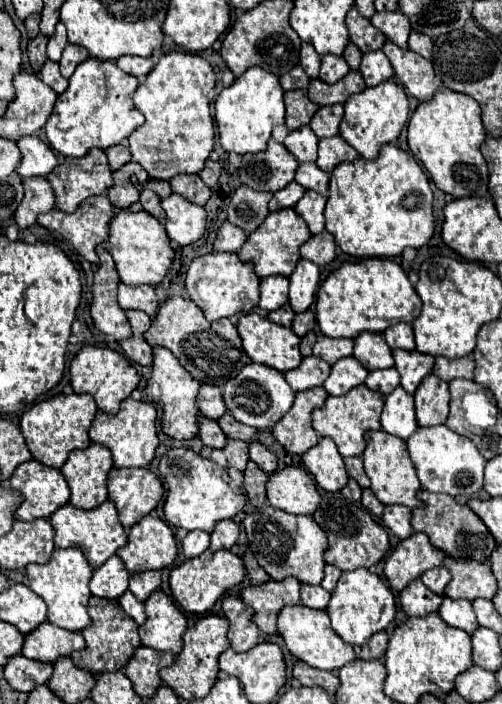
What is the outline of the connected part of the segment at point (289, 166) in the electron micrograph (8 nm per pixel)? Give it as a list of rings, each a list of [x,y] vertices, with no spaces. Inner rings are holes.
[[[269,140],[269,148],[265,152],[243,156],[239,178],[253,190],[277,192],[293,180],[297,166],[299,162],[295,160],[295,156],[289,154],[283,144]]]

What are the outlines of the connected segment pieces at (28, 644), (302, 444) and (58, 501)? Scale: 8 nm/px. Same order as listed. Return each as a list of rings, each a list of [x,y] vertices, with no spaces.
[[[43,622],[31,634],[25,636],[23,656],[39,662],[55,662],[61,656],[69,656],[75,650],[83,650],[85,640],[79,632],[69,632],[65,628],[57,628],[49,622]]]
[[[325,388],[299,392],[289,414],[285,414],[283,420],[273,426],[273,436],[289,454],[301,456],[321,440],[321,436],[311,426],[311,412],[321,408],[327,396],[329,394],[325,392]]]
[[[39,460],[23,462],[11,476],[11,488],[19,490],[25,500],[17,508],[17,520],[49,518],[55,510],[69,502],[69,486],[61,470],[41,464]]]

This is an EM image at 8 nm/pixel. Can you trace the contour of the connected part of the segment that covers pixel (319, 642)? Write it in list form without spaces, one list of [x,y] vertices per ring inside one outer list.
[[[285,606],[279,614],[279,632],[289,648],[289,652],[297,658],[303,660],[305,664],[319,668],[319,670],[339,670],[345,664],[357,660],[357,654],[351,644],[343,642],[331,628],[329,616],[323,610],[311,610],[307,606]]]

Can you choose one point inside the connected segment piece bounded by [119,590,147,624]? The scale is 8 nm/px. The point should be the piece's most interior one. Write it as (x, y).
(135, 609)

